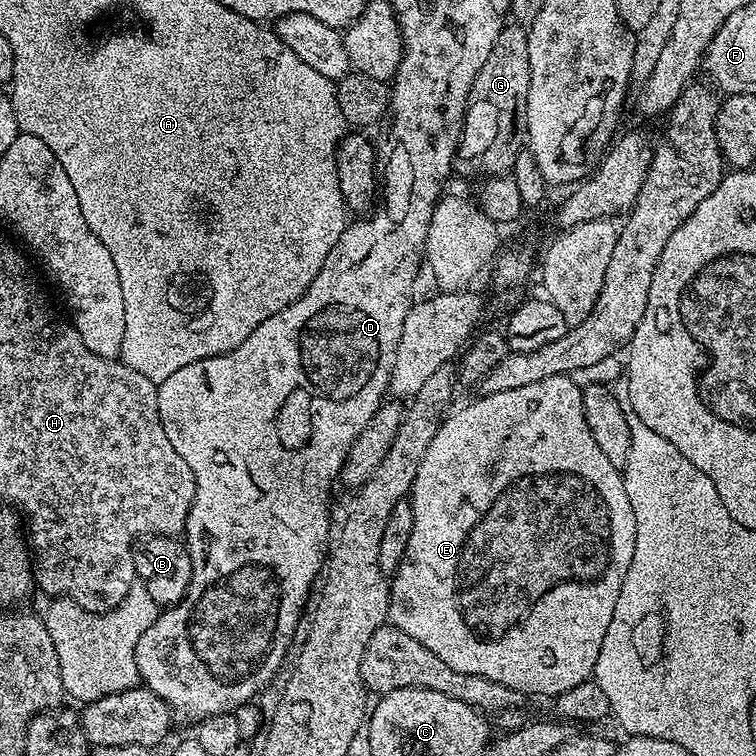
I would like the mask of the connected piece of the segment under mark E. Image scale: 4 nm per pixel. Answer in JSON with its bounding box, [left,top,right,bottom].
[388,375,636,698]

